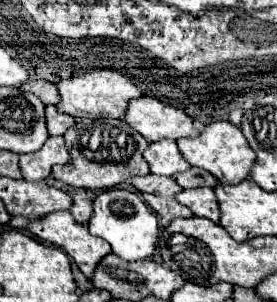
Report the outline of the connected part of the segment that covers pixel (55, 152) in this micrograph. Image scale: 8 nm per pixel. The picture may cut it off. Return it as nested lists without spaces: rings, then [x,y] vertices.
[[[49,137],[47,143],[35,151],[35,153],[21,153],[19,155],[19,167],[23,173],[23,179],[27,181],[43,181],[49,177],[51,167],[57,163],[67,163],[71,157],[65,149],[63,137]]]

